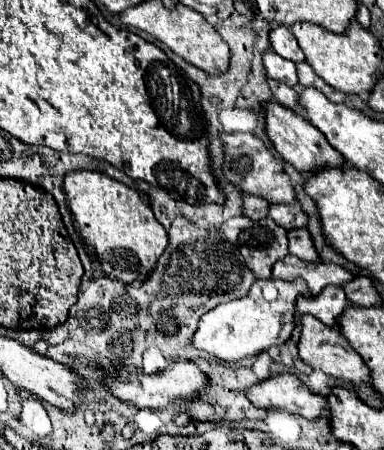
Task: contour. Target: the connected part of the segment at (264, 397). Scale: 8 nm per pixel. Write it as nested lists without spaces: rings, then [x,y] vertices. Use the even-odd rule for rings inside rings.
[[[277,374],[245,390],[247,398],[259,408],[279,408],[315,420],[325,414],[325,398],[311,394],[295,374]]]

